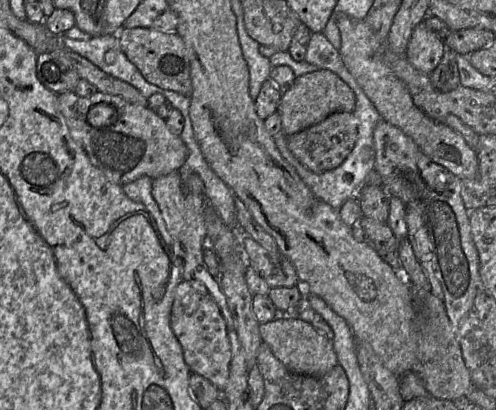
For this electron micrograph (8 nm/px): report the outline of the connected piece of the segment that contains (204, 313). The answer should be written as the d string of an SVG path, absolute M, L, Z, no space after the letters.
M180 281L174 290L170 323L191 373L201 375L220 392L224 391L229 378L231 344L226 322L213 298L207 293L195 290L189 282Z

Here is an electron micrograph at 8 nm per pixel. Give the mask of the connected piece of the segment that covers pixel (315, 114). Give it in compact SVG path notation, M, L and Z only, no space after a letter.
M318 70L297 77L291 88L282 94L277 111L281 116L282 132L286 136L296 134L321 123L337 112L351 112L355 108L355 94L351 88L330 70Z

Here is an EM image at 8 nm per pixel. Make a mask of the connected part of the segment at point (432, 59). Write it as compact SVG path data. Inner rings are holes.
M421 22L411 34L405 55L415 69L431 75L440 63L445 50L444 41Z

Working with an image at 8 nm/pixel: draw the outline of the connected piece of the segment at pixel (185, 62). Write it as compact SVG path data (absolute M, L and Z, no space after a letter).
M121 28L118 32L120 46L144 79L165 90L190 96L192 81L190 63L183 39L177 33L165 33L152 28Z

